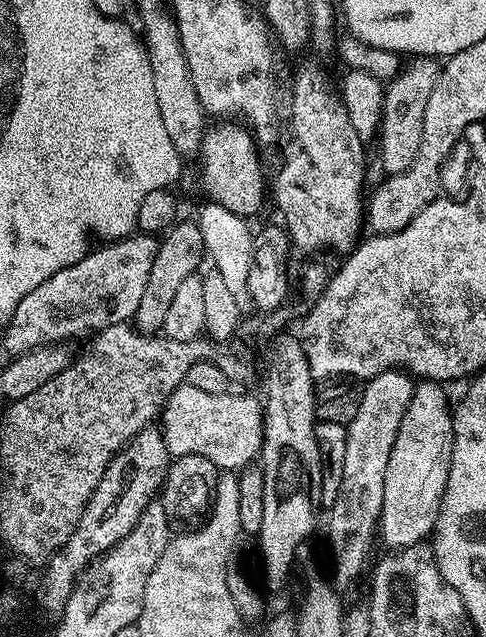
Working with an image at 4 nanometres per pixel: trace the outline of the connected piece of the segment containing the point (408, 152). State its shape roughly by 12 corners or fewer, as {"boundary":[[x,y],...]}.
{"boundary":[[414,57],[385,84],[378,159],[412,165],[437,58]]}

